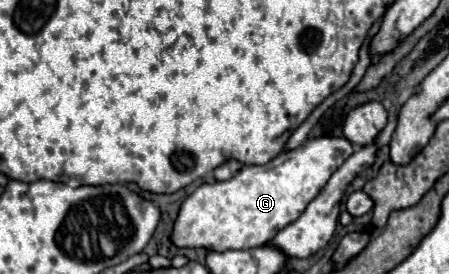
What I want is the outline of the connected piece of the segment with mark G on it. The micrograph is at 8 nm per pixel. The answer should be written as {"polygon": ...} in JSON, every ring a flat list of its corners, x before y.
{"polygon":[[316,137,308,139,304,147,280,153,280,157,266,165,242,165,228,181,204,183,184,199,174,223,172,241,178,247,204,247,210,251,260,247,268,237,274,237,304,213,330,175,352,153,354,147,344,137]]}

